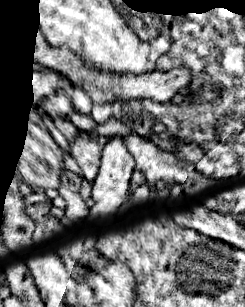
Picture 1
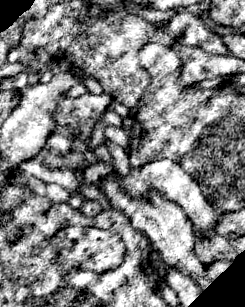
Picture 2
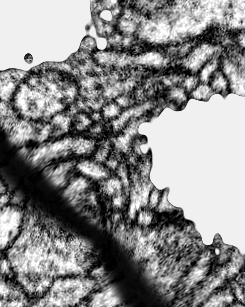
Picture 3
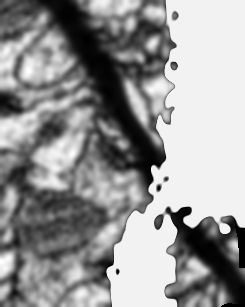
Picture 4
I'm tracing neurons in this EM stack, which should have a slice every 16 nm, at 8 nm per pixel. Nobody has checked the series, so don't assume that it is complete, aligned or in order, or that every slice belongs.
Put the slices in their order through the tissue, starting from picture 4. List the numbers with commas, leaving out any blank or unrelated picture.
4, 2, 3, 1

